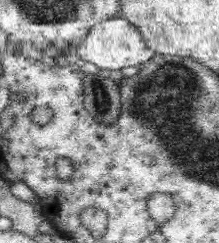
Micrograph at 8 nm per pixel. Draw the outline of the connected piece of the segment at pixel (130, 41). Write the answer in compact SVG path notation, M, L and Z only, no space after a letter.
M122 16L99 22L89 30L76 48L82 61L92 62L100 69L122 70L131 66L147 66L154 52L146 46L137 26Z

